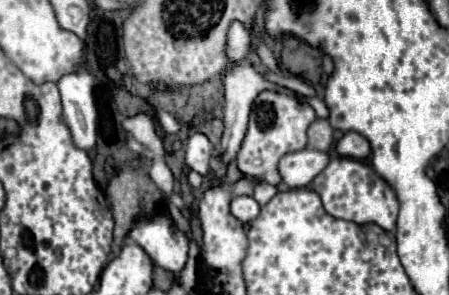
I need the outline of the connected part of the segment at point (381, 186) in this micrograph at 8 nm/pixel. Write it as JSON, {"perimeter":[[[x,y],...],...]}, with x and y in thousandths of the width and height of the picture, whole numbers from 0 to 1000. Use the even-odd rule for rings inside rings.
{"perimeter":[[[744,532],[735,546],[735,559],[717,586],[708,586],[690,627],[682,627],[682,641],[713,661],[726,722],[735,722],[739,736],[757,736],[757,742],[784,749],[793,763],[837,756],[855,783],[882,776],[891,688],[882,675],[878,641],[824,559],[815,559],[797,539]]]}

